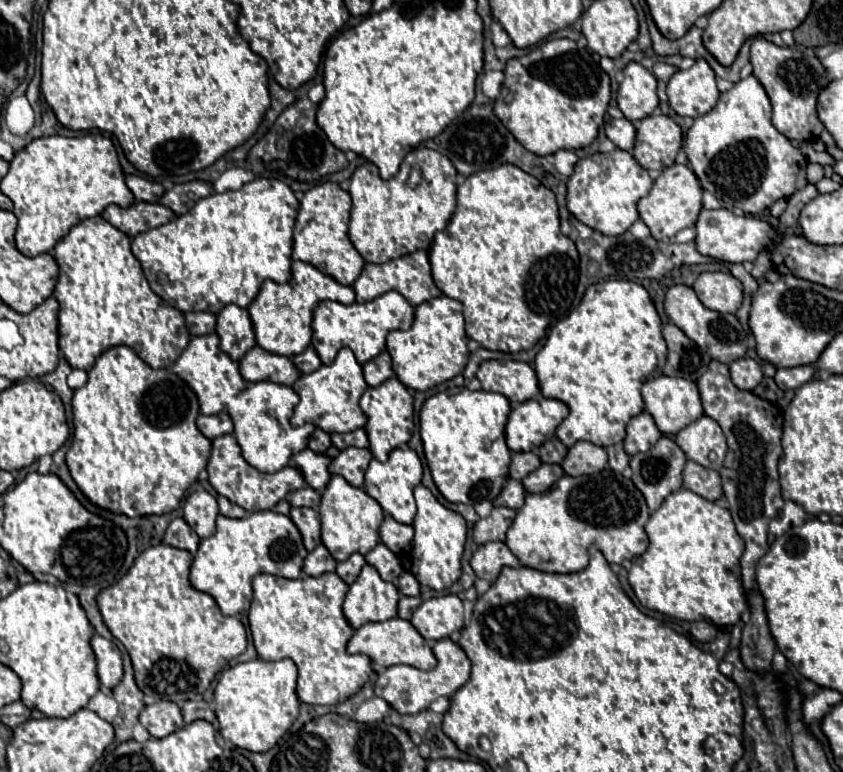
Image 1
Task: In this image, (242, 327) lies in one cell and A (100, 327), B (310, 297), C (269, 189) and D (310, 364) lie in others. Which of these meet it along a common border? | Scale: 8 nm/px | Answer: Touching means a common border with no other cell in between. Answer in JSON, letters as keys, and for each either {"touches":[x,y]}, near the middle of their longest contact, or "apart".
{"A":"apart","B":{"touches":[252,326]},"C":{"touches":[232,303]},"D":"apart"}

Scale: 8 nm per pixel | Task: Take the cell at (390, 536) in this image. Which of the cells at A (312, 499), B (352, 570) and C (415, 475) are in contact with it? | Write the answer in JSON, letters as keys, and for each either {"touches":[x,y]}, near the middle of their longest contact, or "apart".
{"A":"apart","B":"apart","C":{"touches":[398,521]}}

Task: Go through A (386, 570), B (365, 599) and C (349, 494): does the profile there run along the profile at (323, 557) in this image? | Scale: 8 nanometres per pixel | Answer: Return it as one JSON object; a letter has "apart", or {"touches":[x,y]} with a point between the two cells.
{"A":"apart","B":"apart","C":{"touches":[329,551]}}

